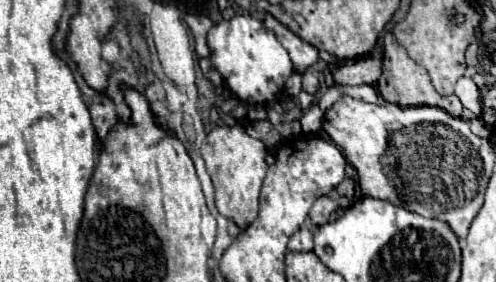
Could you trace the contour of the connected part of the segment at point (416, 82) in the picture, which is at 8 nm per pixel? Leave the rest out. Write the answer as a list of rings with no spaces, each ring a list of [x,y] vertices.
[[[390,32],[384,36],[384,72],[378,80],[378,92],[382,94],[384,100],[396,102],[400,106],[438,106],[438,108],[446,110],[448,114],[452,114],[454,118],[462,118],[462,110],[464,110],[462,102],[456,96],[440,96],[434,90],[434,86],[428,78],[428,72],[408,56],[404,46],[400,46],[396,42],[394,34],[390,34]]]

